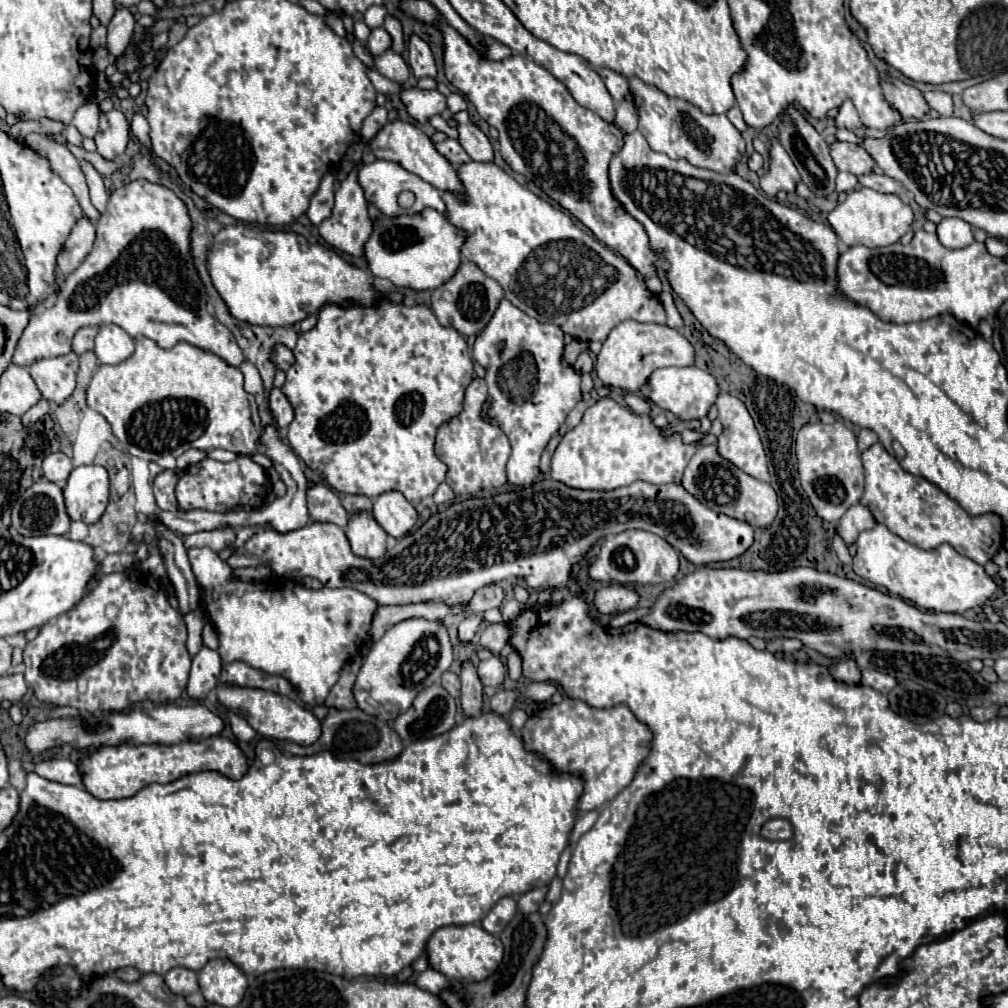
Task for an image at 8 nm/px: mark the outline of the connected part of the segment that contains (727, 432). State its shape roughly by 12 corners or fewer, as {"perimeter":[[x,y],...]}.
{"perimeter":[[722,392],[718,454],[768,482],[764,446],[746,406]]}

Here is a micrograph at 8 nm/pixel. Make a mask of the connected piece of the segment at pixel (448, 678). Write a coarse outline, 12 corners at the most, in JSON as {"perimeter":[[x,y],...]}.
{"perimeter":[[442,674],[440,682],[454,698],[460,698],[460,678]]}

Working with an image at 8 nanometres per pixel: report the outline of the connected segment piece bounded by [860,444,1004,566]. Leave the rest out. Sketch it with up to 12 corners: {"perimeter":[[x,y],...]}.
{"perimeter":[[882,444],[862,452],[862,504],[924,550],[942,542],[986,564],[996,514],[970,516]]}

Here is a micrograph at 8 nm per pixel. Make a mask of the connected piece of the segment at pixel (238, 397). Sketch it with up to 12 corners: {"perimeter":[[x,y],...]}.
{"perimeter":[[136,340],[86,402],[130,456],[258,452],[242,372]]}

